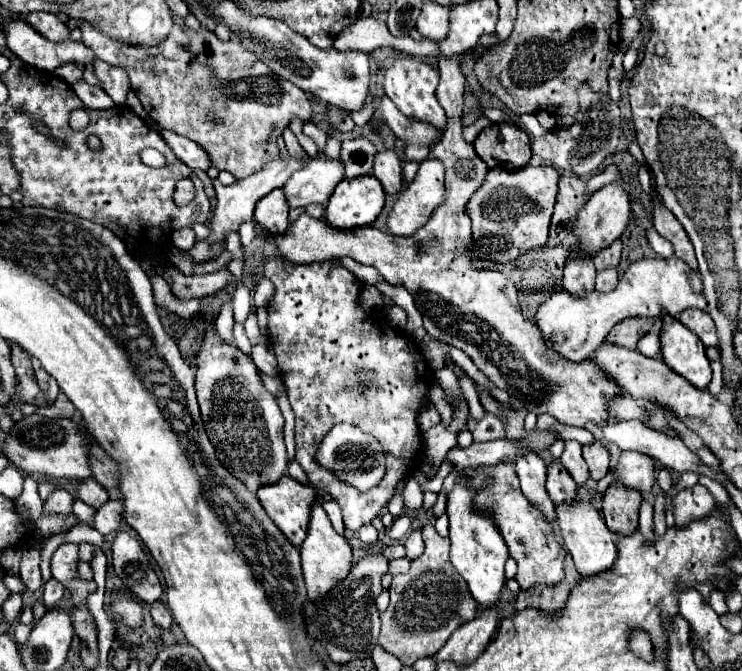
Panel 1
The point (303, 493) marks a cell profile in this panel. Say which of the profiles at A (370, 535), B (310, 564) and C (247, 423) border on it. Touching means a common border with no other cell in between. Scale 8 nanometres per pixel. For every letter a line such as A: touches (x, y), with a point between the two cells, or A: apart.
A: apart
B: touches (308, 522)
C: touches (271, 483)

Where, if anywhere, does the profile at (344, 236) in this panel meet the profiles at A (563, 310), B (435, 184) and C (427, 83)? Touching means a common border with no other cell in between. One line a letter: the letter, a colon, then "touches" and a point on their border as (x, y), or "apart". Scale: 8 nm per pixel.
A: touches (557, 351)
B: touches (437, 206)
C: touches (438, 101)

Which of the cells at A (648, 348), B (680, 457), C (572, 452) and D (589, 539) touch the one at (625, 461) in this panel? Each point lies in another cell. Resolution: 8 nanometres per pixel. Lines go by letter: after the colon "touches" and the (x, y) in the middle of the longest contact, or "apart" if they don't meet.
A: apart
B: touches (645, 455)
C: apart
D: apart

